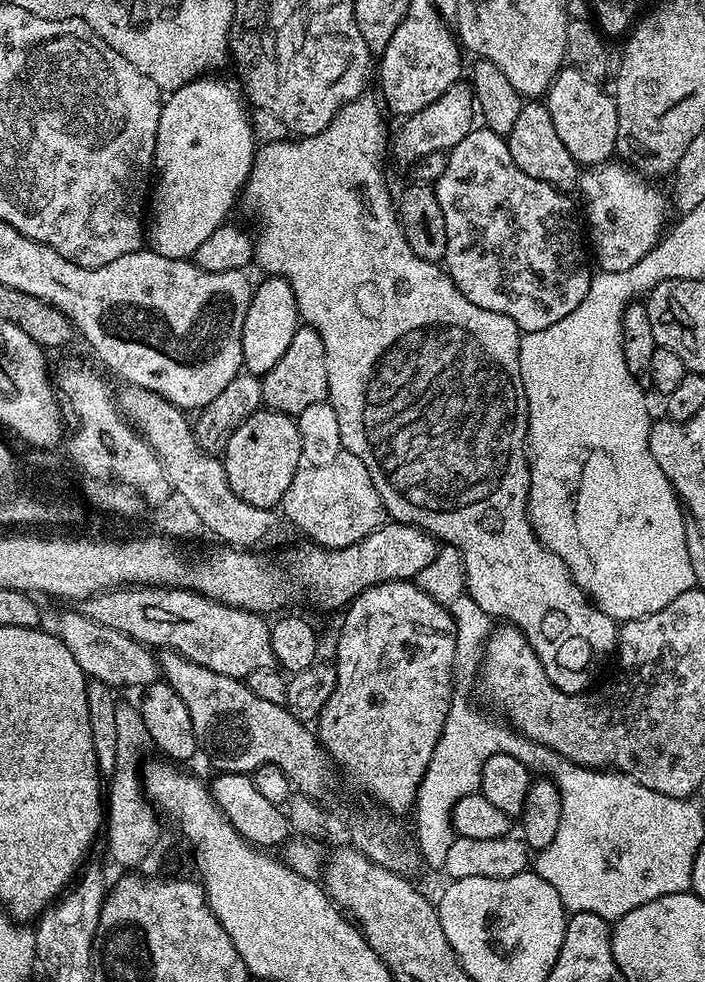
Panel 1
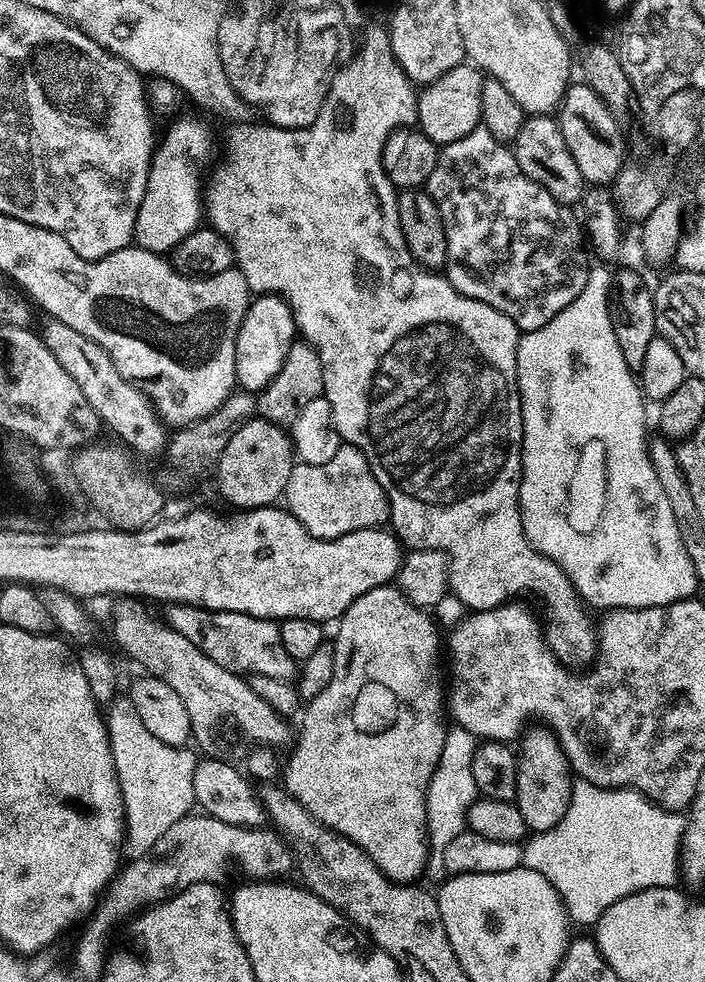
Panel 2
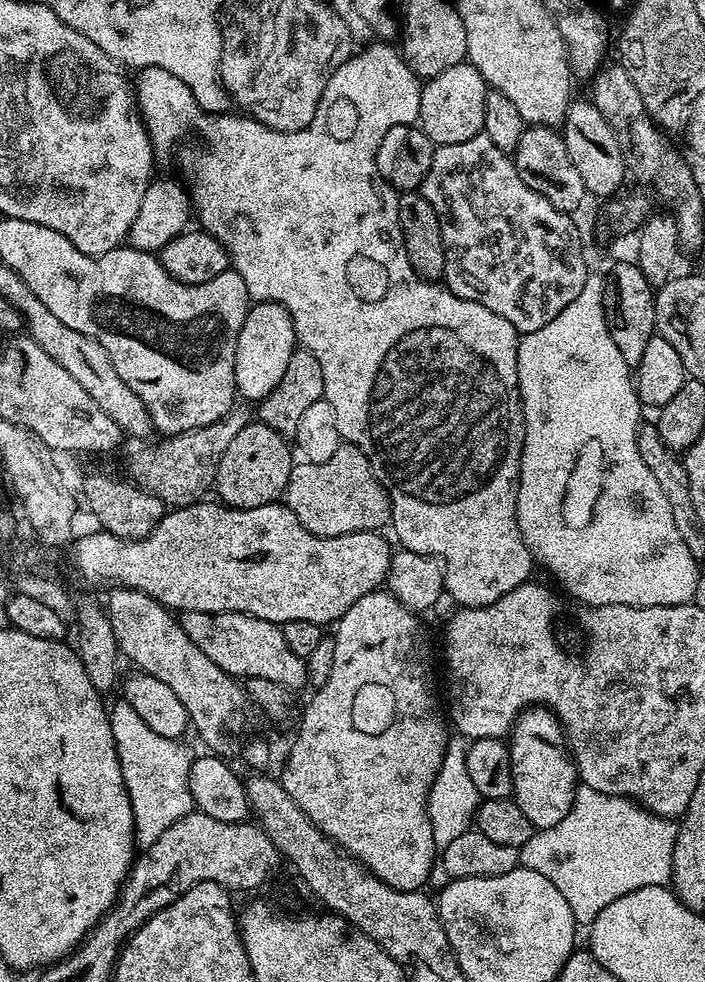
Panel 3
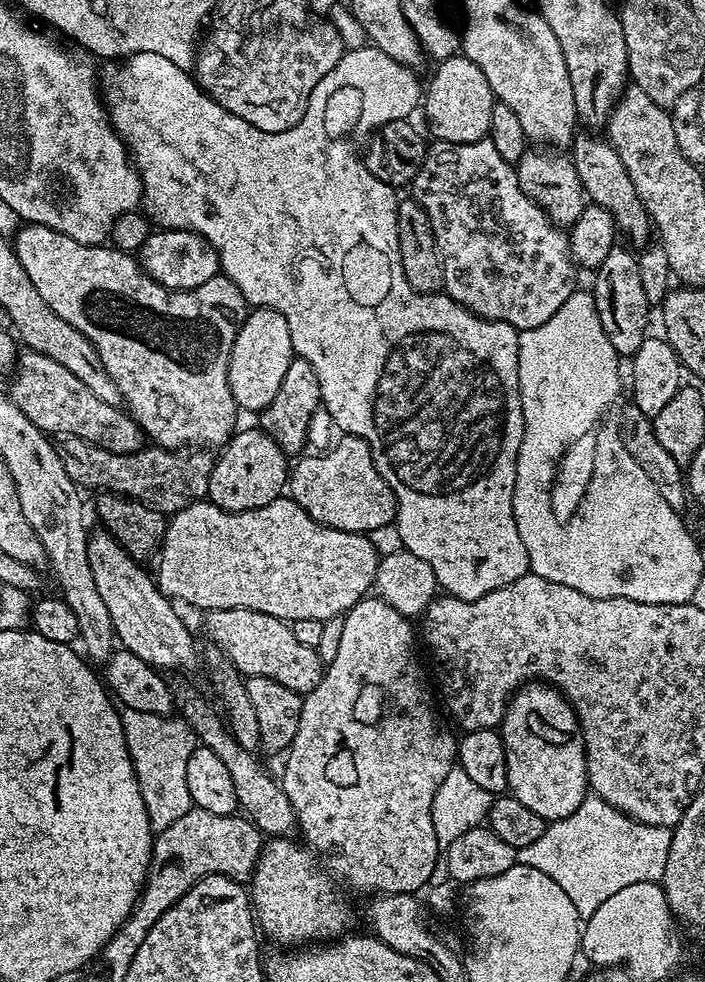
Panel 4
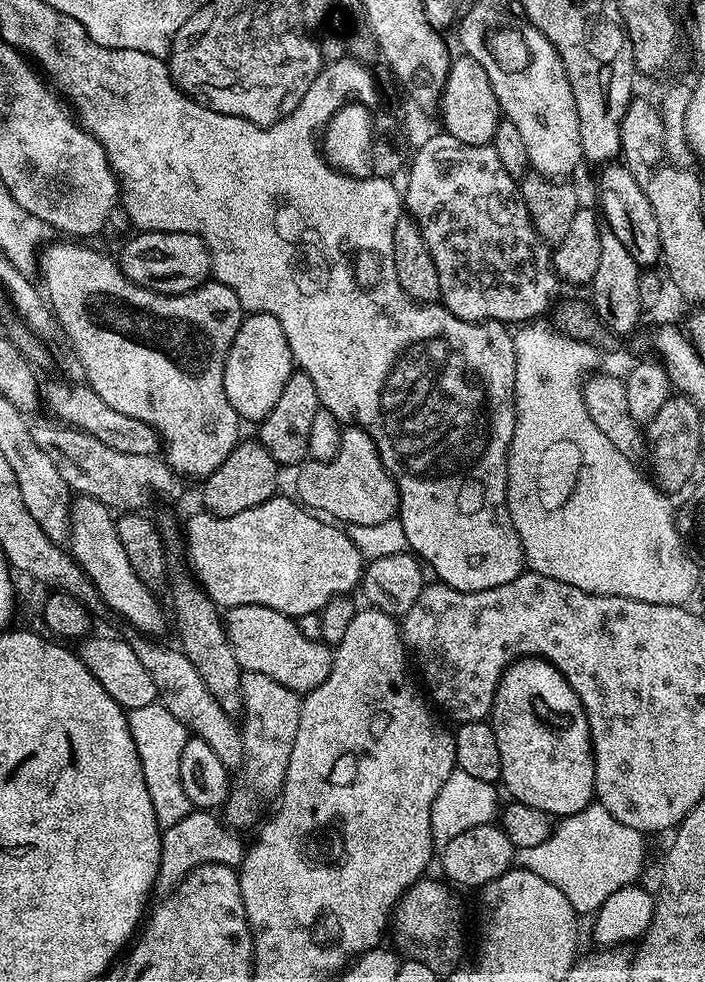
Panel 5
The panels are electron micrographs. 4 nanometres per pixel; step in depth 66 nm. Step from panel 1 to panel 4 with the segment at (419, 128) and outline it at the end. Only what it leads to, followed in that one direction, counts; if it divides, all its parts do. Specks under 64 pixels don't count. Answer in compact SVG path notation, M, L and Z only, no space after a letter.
M463 54L441 61L436 68L429 88L427 85L422 104L423 111L426 110L429 135L432 134L433 139L455 144L485 139L496 99L482 70Z

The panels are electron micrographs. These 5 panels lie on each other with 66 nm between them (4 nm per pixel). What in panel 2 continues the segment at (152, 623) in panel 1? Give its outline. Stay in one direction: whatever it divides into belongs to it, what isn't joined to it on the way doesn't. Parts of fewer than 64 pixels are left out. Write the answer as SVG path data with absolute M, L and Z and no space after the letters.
M169 604L163 610L164 624L182 634L182 638L194 642L194 646L198 646L198 650L202 650L206 658L214 658L218 666L226 666L226 670L239 672L247 677L250 690L254 690L254 694L258 694L258 698L262 698L262 702L266 702L266 706L270 706L277 714L288 718L296 707L297 709L301 707L302 699L297 692L297 685L293 683L298 676L298 662L290 658L290 654L286 654L286 646L282 646L280 641L280 626L277 621L263 620L241 612L212 612L209 608L199 608L189 604Z

